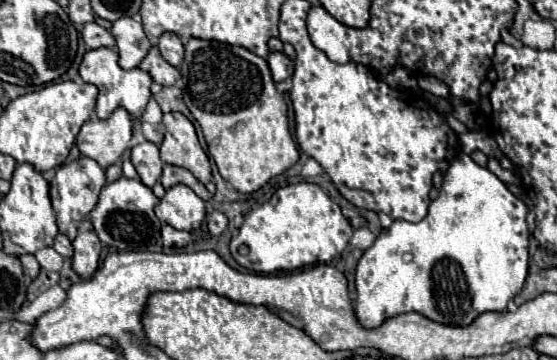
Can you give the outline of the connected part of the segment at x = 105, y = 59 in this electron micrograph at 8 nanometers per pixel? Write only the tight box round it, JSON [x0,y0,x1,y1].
[79,49,151,121]

